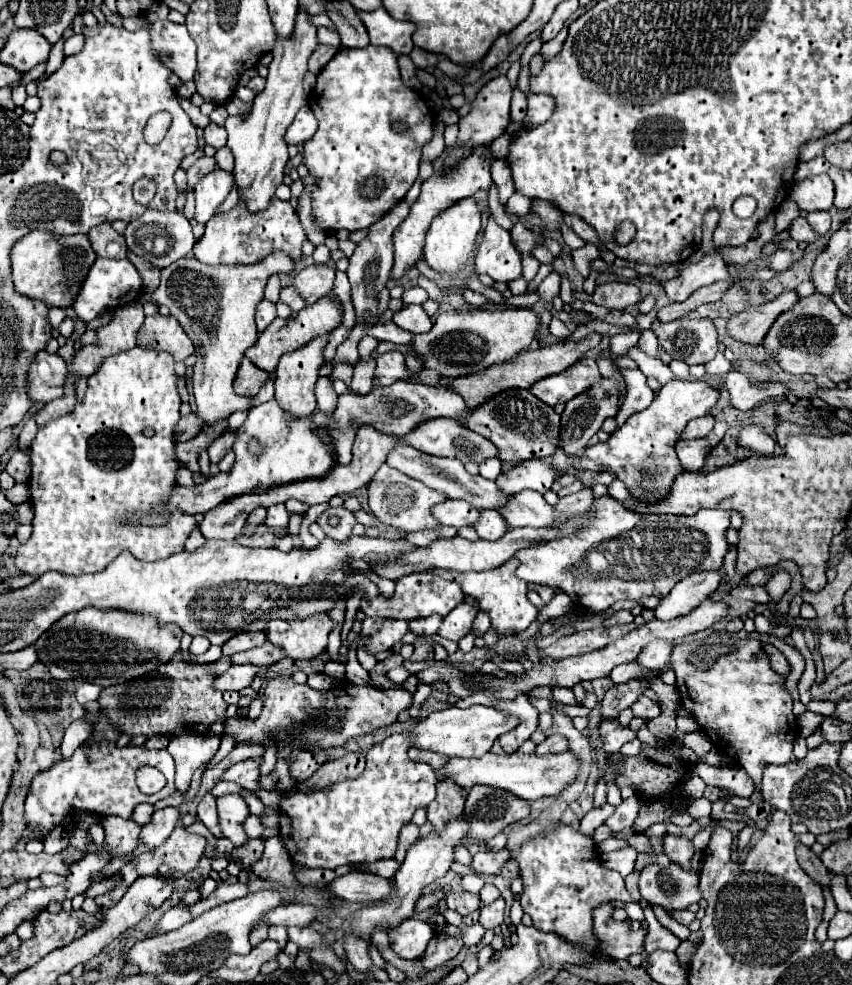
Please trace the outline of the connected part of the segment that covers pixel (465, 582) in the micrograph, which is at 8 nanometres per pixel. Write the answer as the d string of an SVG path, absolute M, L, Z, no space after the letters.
M517 558L507 560L503 566L489 570L489 572L465 572L465 574L455 574L455 572L445 572L445 570L433 570L433 574L441 578L451 578L457 582L467 598L479 604L481 612L487 612L491 618L491 626L497 632L497 638L505 638L507 634L521 634L523 630L529 628L529 624L537 618L539 610L529 602L527 598L527 582L515 576L515 570L519 566Z

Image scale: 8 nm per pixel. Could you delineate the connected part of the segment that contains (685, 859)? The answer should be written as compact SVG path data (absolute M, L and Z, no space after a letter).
M669 834L663 842L663 850L671 858L671 862L675 862L677 866L681 866L685 870L691 870L691 858L693 858L695 848L693 848L689 838Z

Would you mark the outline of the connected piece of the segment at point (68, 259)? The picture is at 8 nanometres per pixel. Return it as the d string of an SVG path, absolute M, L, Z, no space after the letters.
M33 230L19 238L11 248L11 280L15 292L43 302L47 308L71 308L93 266L97 254L83 234L57 236L53 232Z

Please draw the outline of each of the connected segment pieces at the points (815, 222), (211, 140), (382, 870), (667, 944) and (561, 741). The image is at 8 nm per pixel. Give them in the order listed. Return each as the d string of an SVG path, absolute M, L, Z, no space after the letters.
M809 212L807 214L807 220L809 220L811 228L815 232L819 232L821 236L827 234L829 228L831 228L831 214L829 212Z
M209 124L205 130L203 130L203 138L205 138L205 142L209 144L209 146L213 146L213 148L221 148L221 146L225 146L225 142L227 142L227 132L223 130L223 128L219 128L219 126L215 126L215 124Z
M383 858L383 860L375 860L375 862L369 862L369 864L361 864L363 870L369 870L369 872L375 872L383 878L393 878L393 874L397 872L399 868L399 862L393 860L393 858Z
M647 906L645 908L645 922L647 922L647 936L645 936L645 952L653 952L657 948L661 950L677 950L677 946L681 944L681 940L677 936L673 936L667 928L663 928L653 910Z
M551 734L547 736L545 742L541 742L535 750L535 754L543 756L543 754L561 754L567 750L567 740L561 734Z

